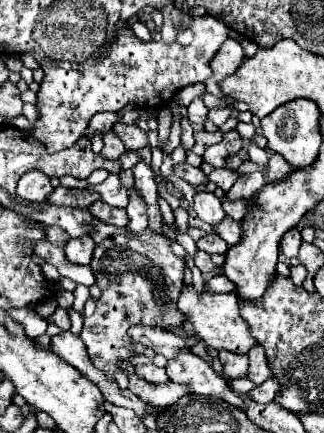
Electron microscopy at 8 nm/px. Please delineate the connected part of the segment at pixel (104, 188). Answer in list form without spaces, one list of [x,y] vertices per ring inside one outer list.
[[[109,174],[109,178],[89,190],[95,190],[101,194],[101,200],[107,202],[109,206],[119,206],[119,208],[125,208],[127,206],[127,192],[125,188],[119,184],[119,176],[117,174]]]

